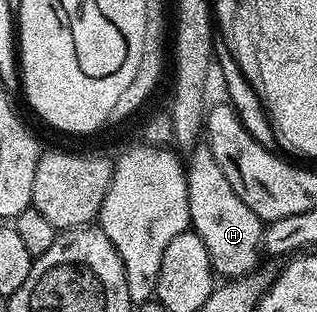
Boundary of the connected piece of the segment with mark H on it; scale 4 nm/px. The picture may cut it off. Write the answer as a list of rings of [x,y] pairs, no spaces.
[[[207,144],[193,147],[187,160],[187,196],[189,197],[189,221],[193,233],[207,244],[207,256],[211,260],[214,271],[222,279],[242,278],[244,274],[252,274],[258,269],[263,258],[263,223],[243,200],[239,200],[235,188],[227,176],[223,176],[223,168],[212,155]]]

